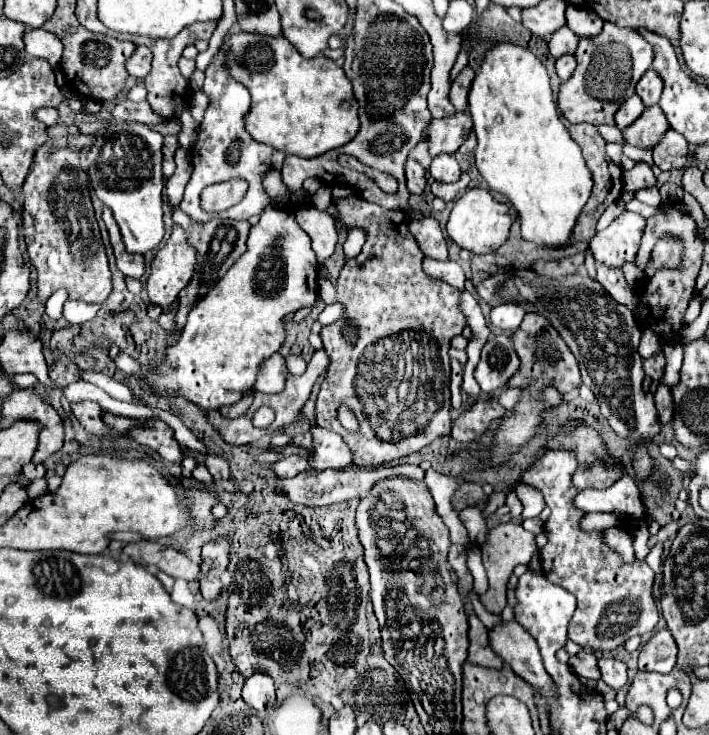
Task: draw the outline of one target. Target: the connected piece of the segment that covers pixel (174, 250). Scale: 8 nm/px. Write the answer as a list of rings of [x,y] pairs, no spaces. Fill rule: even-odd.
[[[173,225],[169,241],[157,251],[149,275],[149,301],[161,309],[169,309],[179,291],[189,285],[197,269],[197,251],[187,241],[187,233]]]

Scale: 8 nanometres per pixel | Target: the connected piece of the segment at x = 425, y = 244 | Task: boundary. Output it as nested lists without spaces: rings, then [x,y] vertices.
[[[423,217],[421,221],[409,221],[409,231],[417,239],[423,253],[437,261],[449,261],[447,243],[443,239],[441,227],[433,217]]]

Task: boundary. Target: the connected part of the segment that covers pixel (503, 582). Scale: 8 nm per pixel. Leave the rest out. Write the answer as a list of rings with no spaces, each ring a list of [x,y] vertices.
[[[501,523],[499,527],[495,527],[495,529],[489,531],[487,545],[481,551],[483,551],[483,565],[485,565],[487,577],[489,577],[489,589],[483,595],[481,603],[485,605],[487,611],[499,615],[503,611],[503,607],[507,605],[507,581],[509,581],[513,569],[517,565],[527,565],[531,561],[531,557],[537,553],[535,535],[529,533],[529,531],[525,531],[517,523]]]

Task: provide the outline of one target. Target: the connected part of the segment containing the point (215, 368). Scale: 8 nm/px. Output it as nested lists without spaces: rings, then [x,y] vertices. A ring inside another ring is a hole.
[[[271,203],[261,213],[261,221],[251,227],[243,257],[239,257],[239,261],[223,275],[223,279],[219,279],[219,283],[189,311],[183,333],[179,341],[165,351],[163,363],[155,367],[141,365],[133,357],[119,353],[115,365],[125,373],[145,379],[145,383],[151,385],[151,395],[167,399],[183,397],[203,411],[219,411],[225,405],[233,405],[243,397],[243,393],[253,391],[261,363],[283,347],[285,317],[301,307],[315,305],[319,287],[313,273],[317,273],[317,257],[311,249],[311,239],[297,225],[293,213]]]

